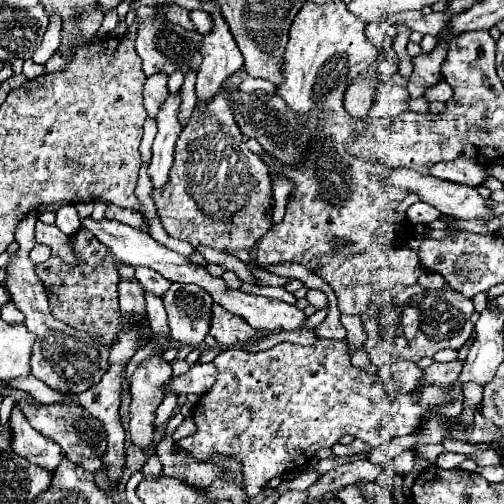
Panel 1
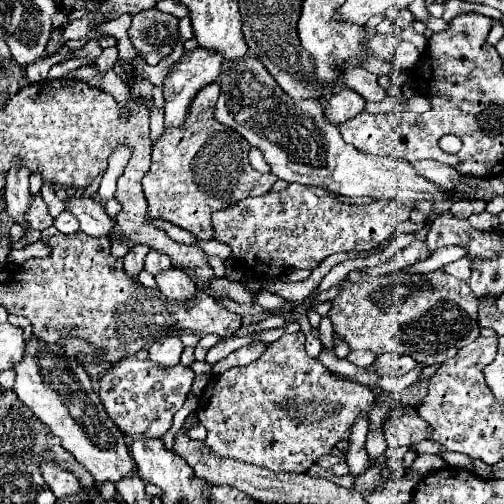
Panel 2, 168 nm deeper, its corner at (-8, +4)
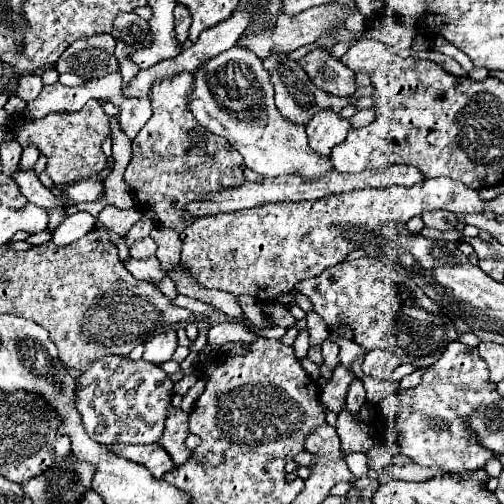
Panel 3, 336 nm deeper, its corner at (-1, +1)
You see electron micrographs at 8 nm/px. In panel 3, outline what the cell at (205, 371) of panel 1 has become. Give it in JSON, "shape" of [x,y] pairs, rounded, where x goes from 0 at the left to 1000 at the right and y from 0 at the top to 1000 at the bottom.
{"shape":[[[212,704],[181,720],[173,736],[165,736],[153,752],[153,772],[149,772],[149,808],[161,819],[165,847],[173,863],[208,883],[224,879],[312,879],[327,843],[327,823],[331,808],[339,804],[339,780],[343,756],[327,744],[327,736],[315,724],[292,720],[284,712],[264,716],[256,708],[236,708],[236,704]]]}

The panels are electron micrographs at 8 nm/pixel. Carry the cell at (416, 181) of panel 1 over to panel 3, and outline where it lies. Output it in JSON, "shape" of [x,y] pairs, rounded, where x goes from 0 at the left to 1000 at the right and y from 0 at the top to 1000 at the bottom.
{"shape":[[[458,93],[438,109],[415,117],[395,141],[383,145],[383,173],[375,181],[371,216],[383,224],[395,248],[411,260],[446,272],[486,315],[486,327],[522,351],[589,343],[609,355],[625,355],[645,339],[657,339],[657,319],[621,308],[609,292],[605,252],[565,244],[542,204],[542,165],[498,101]]]}

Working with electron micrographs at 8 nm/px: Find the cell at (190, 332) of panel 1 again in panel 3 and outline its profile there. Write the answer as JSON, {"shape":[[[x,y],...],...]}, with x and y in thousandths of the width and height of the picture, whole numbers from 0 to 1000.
{"shape":[[[292,510],[292,514],[252,514],[244,518],[252,538],[280,554],[280,558],[315,558],[327,550],[327,542],[315,534],[315,518],[308,510]]]}

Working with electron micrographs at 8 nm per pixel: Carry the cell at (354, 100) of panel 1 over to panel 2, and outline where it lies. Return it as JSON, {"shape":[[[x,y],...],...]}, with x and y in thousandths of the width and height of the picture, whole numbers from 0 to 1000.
{"shape":[[[694,175],[671,179],[647,206],[647,230],[659,238],[659,246],[679,246],[683,238],[702,234],[706,226],[714,226],[726,210],[726,198],[706,183],[698,183]]]}

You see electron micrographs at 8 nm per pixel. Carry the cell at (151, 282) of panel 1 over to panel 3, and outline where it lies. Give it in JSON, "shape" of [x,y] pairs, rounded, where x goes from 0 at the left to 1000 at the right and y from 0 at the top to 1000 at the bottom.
{"shape":[[[288,470],[288,474],[268,478],[268,482],[256,490],[256,506],[260,506],[264,514],[288,514],[288,510],[296,510],[296,506],[308,506],[308,494],[312,494],[312,486],[304,482],[304,474],[300,474],[300,470]]]}

